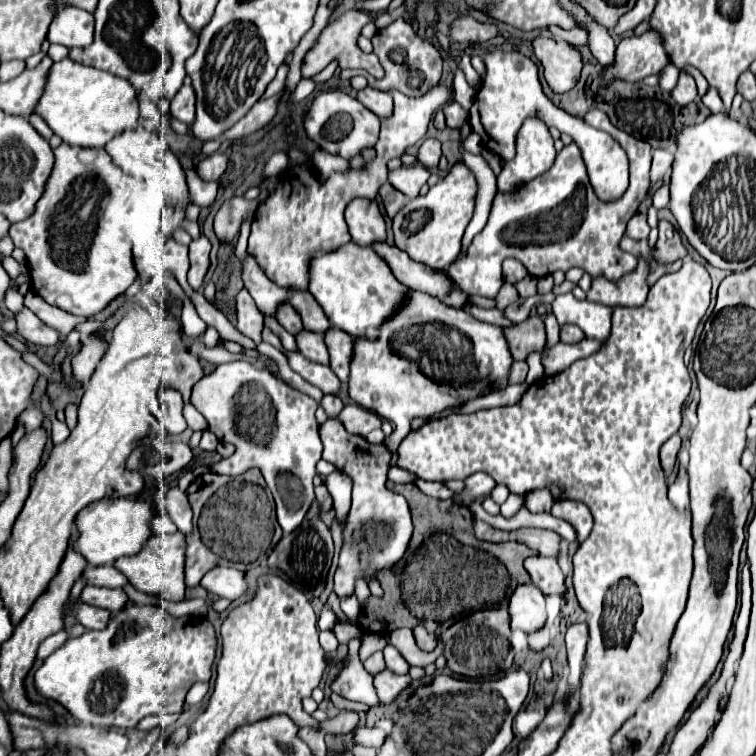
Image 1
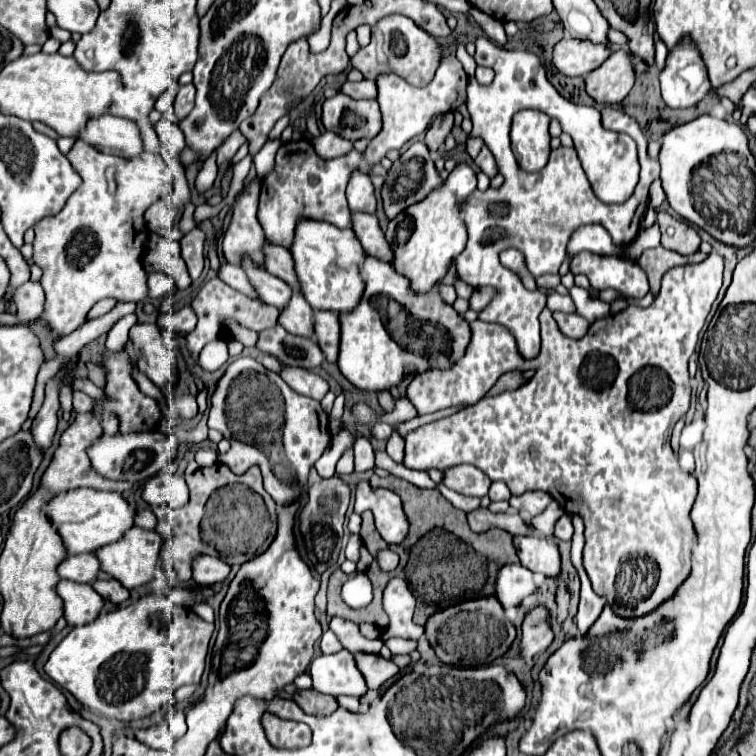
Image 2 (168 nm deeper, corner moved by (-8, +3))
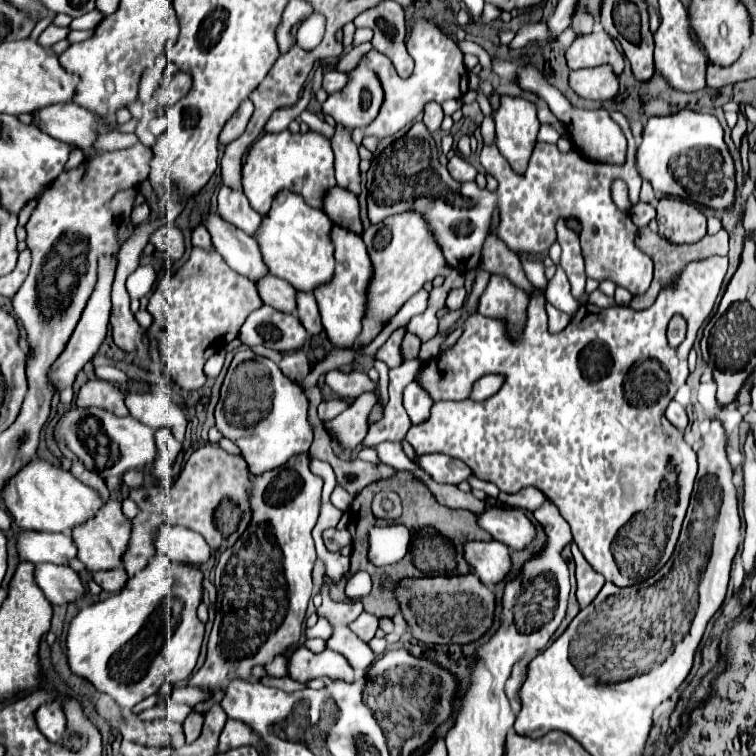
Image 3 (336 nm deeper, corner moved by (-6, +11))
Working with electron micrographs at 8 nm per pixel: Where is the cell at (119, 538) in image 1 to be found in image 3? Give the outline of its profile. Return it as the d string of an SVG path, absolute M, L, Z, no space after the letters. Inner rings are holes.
M34 459L14 479L10 479L2 491L2 497L10 515L22 529L36 529L46 533L72 533L76 525L84 525L84 521L96 517L100 507L104 507L100 493L78 481L70 471L40 459Z

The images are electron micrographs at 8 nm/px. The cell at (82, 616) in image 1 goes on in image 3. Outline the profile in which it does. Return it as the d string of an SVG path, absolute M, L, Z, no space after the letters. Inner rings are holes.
M36 565L36 583L50 599L52 605L68 605L82 599L86 587L80 581L78 573L62 565Z

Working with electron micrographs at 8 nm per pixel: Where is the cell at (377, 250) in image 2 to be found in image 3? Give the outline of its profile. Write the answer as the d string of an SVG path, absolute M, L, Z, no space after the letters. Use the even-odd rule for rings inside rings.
M334 187L324 199L324 213L344 229L352 229L354 233L362 235L362 221L360 221L360 203L358 197L342 187Z

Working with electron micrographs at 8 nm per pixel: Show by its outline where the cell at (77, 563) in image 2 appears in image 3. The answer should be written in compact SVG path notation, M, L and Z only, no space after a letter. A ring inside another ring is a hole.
M24 531L18 537L18 555L20 559L30 561L34 565L38 563L68 565L68 561L76 557L76 545L72 537L64 533Z

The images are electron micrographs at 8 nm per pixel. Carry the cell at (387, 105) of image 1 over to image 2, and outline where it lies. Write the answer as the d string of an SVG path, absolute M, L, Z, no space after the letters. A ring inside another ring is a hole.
M364 79L360 83L346 81L340 87L340 91L352 99L376 99L376 85L374 85L374 81L368 81L368 79Z

